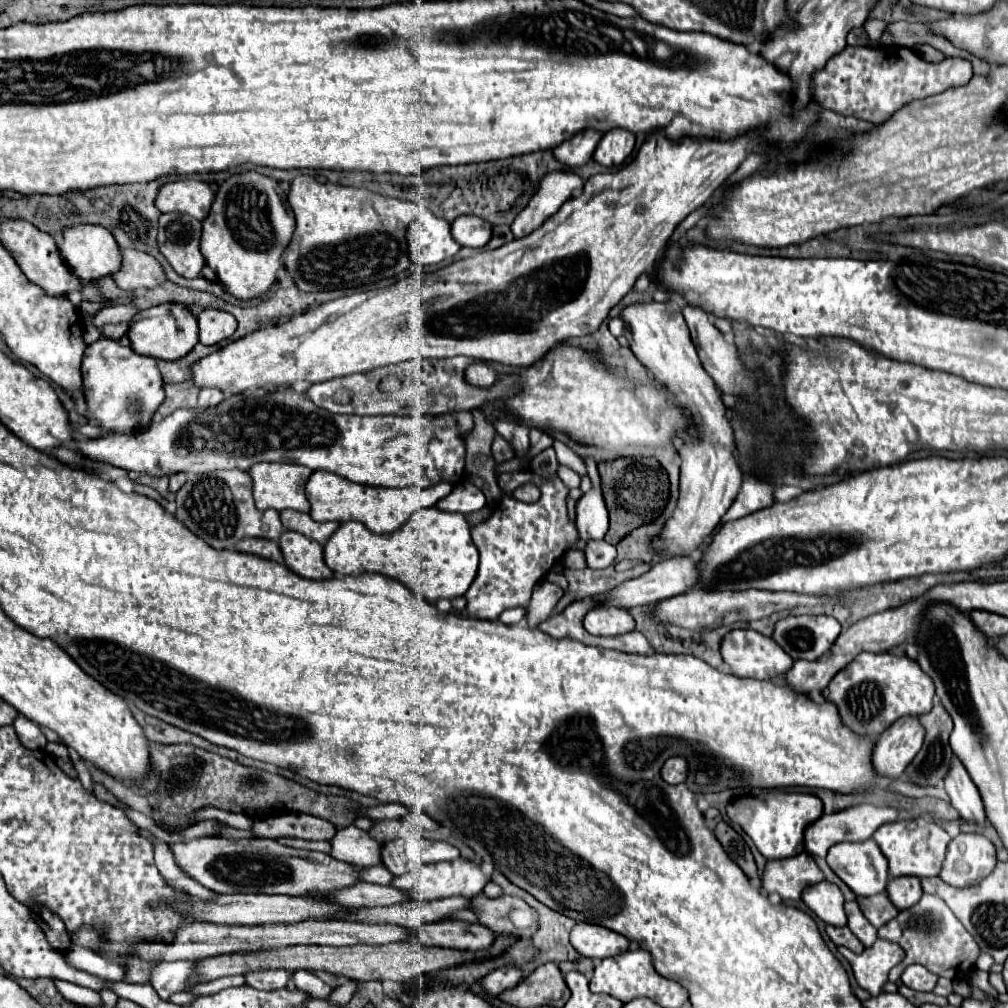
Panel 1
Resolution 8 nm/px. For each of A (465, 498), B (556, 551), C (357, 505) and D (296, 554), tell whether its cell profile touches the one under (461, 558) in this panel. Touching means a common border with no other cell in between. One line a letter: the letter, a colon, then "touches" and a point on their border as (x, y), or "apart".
A: touches (449, 511)
B: touches (478, 560)
C: touches (386, 532)
D: touches (325, 562)

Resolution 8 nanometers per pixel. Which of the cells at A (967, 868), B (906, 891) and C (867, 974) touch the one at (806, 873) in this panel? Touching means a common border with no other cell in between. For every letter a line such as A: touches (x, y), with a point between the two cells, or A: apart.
A: apart
B: apart
C: apart

